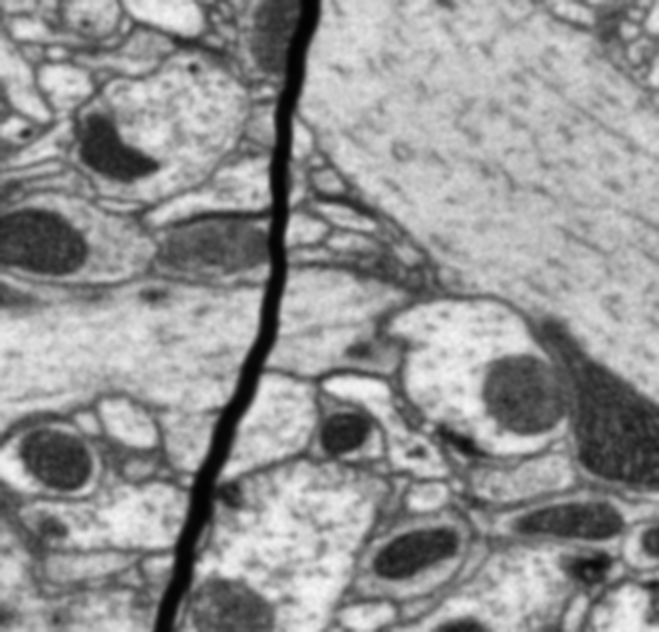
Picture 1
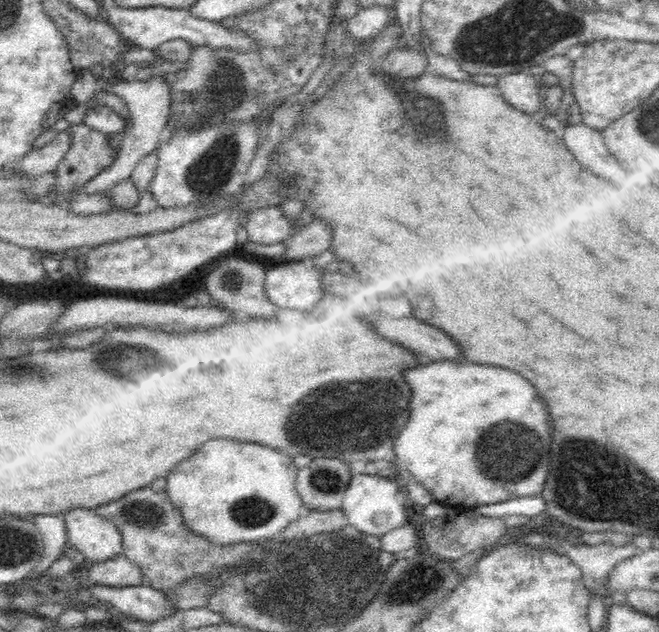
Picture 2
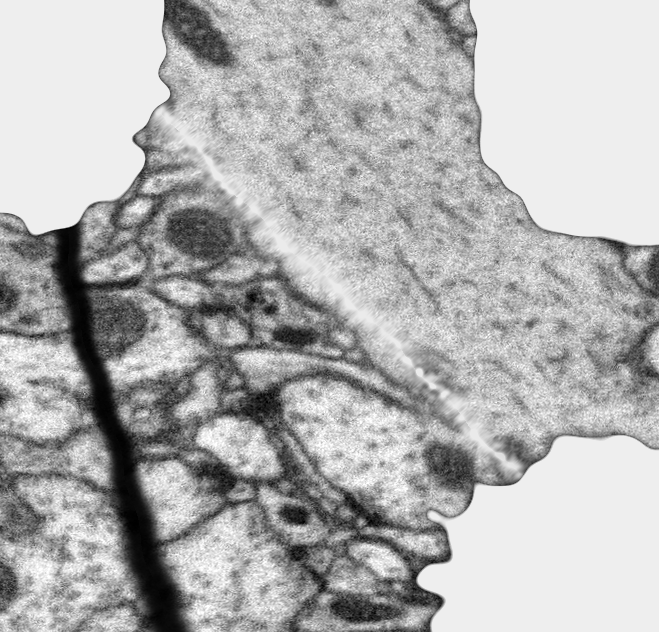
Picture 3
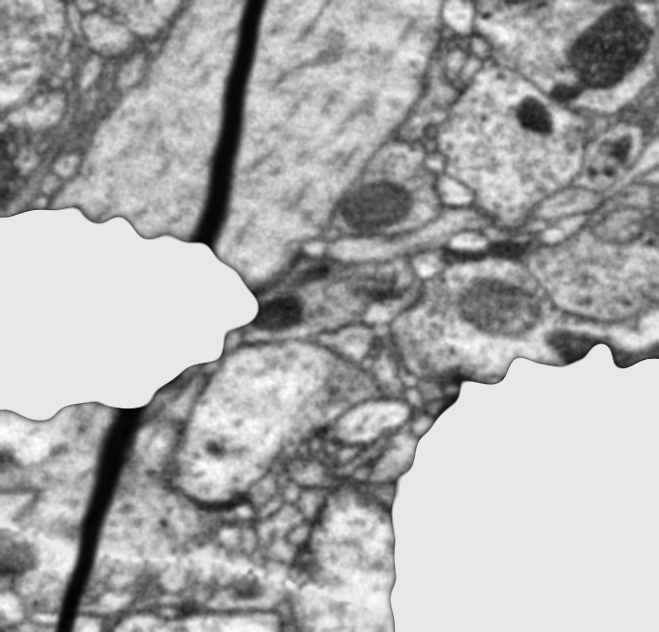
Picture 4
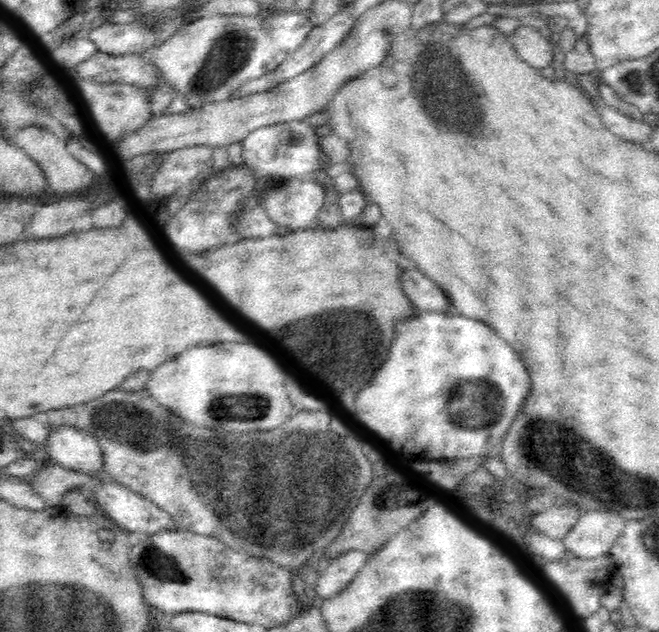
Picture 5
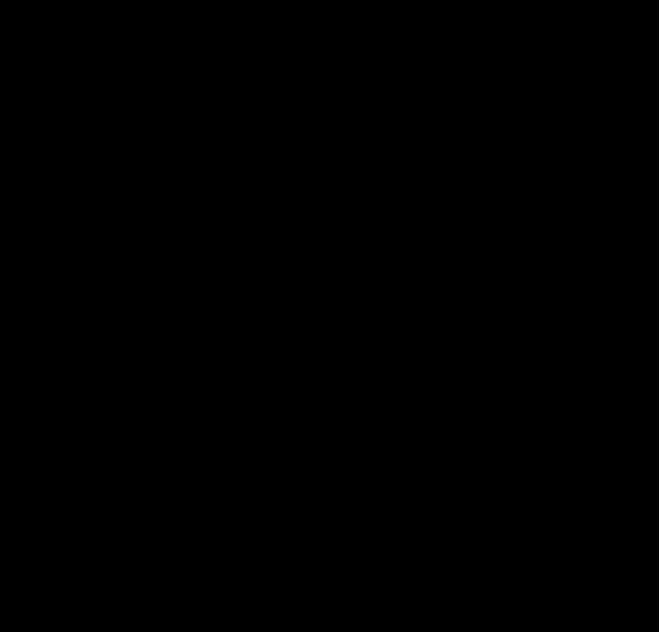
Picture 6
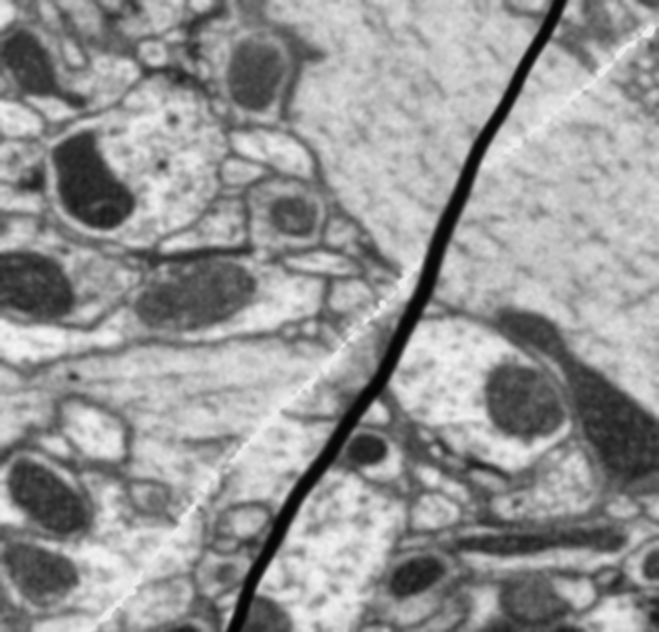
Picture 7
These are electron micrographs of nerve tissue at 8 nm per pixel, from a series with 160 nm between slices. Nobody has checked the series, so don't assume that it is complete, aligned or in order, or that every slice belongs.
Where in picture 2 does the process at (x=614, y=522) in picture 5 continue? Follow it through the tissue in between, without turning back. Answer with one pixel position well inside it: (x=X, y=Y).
(x=653, y=569)

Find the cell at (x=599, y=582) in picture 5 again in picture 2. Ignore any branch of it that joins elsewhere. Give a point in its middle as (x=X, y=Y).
(x=627, y=625)

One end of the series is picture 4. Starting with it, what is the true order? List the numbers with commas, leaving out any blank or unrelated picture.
4, 3, 7, 1, 2, 5

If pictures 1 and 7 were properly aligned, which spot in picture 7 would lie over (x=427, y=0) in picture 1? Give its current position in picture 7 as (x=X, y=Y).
(x=443, y=40)

